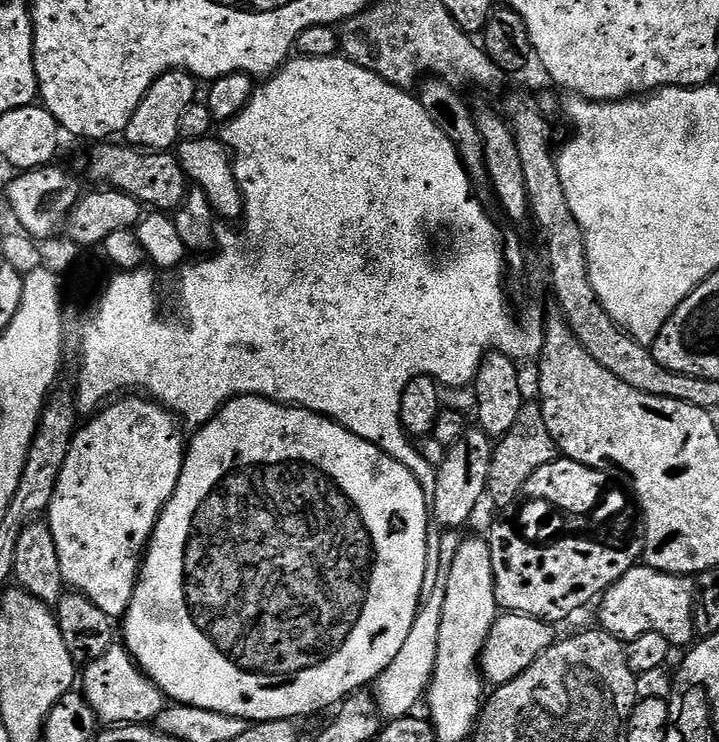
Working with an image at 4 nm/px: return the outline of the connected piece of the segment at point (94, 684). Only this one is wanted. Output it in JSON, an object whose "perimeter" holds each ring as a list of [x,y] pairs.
{"perimeter":[[[113,643],[102,658],[83,665],[82,691],[90,710],[94,710],[97,721],[104,726],[127,726],[130,724],[151,725],[162,714],[166,706],[166,697],[145,672],[140,671],[135,660],[123,643]]]}

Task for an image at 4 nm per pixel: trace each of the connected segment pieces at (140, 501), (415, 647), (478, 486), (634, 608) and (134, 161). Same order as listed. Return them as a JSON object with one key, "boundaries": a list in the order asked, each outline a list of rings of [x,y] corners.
{"boundaries":[[[[138,394],[113,399],[89,420],[92,421],[72,437],[62,474],[58,474],[54,502],[50,502],[46,513],[46,523],[50,534],[54,534],[65,585],[90,598],[102,614],[120,618],[132,601],[140,565],[158,518],[178,486],[184,465],[186,436],[180,433],[181,421],[168,409]]],[[[424,583],[420,595],[420,608],[416,611],[414,626],[410,626],[410,634],[406,634],[406,642],[402,642],[402,650],[398,650],[394,662],[390,662],[390,666],[374,682],[376,710],[385,721],[413,715],[417,711],[416,703],[425,699],[436,669],[443,601],[444,597],[439,591],[432,592],[431,583]]],[[[479,430],[465,431],[457,444],[443,453],[444,461],[434,472],[430,489],[430,516],[440,528],[460,528],[476,512],[480,499],[488,491],[488,475],[492,461],[493,441]]],[[[637,566],[622,574],[622,578],[618,578],[618,582],[611,584],[599,597],[599,627],[622,642],[638,638],[638,634],[653,632],[662,634],[662,638],[666,638],[673,649],[687,649],[696,636],[692,621],[695,589],[695,579],[671,576],[647,566]]],[[[104,142],[93,147],[96,149],[88,160],[89,174],[94,179],[101,180],[104,183],[101,185],[111,185],[115,191],[125,192],[141,206],[148,207],[149,204],[149,209],[159,210],[165,214],[179,208],[190,187],[184,171],[180,169],[179,159],[168,152],[142,152],[117,144]]]]}

